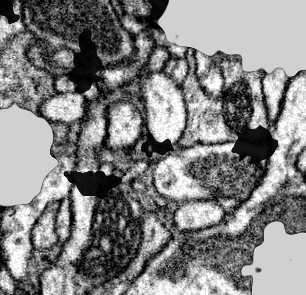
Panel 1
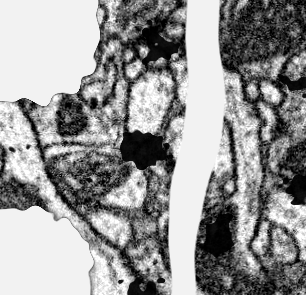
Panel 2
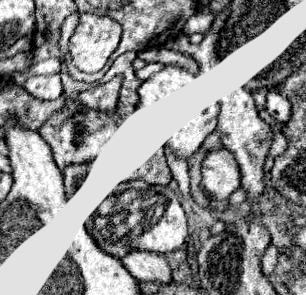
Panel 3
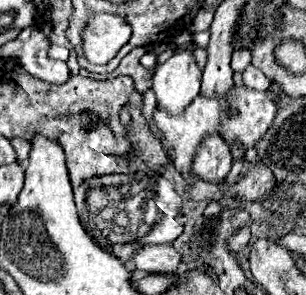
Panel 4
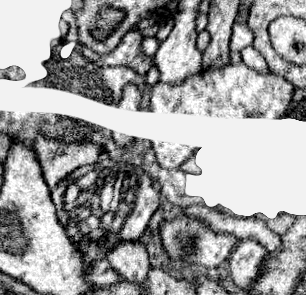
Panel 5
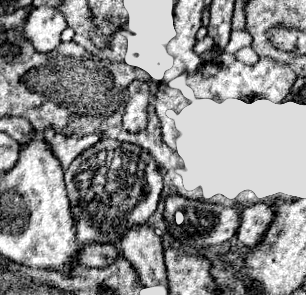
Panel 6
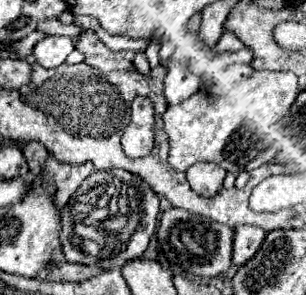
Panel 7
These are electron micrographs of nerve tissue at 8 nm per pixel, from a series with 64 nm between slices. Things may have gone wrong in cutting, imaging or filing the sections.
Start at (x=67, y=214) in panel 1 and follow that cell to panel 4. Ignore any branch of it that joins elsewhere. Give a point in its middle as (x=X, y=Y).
(x=236, y=243)

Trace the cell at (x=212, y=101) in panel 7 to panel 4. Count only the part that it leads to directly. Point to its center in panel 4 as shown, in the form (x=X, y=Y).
(x=243, y=116)

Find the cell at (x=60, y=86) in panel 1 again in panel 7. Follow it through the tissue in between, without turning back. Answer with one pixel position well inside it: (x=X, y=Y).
(x=235, y=72)

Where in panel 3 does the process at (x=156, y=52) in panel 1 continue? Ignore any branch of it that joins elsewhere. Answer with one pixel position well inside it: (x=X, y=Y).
(x=163, y=55)

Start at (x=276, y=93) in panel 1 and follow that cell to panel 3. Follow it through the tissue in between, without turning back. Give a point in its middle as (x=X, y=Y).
(x=48, y=87)

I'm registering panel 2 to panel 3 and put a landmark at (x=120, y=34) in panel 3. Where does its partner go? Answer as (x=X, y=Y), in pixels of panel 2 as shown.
(x=106, y=18)

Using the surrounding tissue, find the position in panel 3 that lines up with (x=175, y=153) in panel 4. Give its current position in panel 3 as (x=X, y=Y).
(x=185, y=174)

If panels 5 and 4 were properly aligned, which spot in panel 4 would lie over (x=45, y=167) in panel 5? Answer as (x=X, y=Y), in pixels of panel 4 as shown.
(x=68, y=172)

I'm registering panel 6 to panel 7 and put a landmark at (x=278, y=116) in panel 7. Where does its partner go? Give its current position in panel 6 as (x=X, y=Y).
(x=284, y=94)

